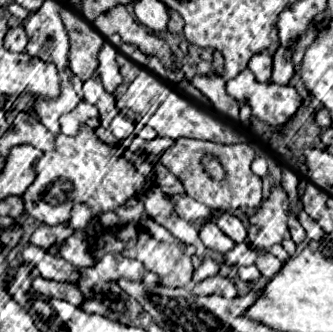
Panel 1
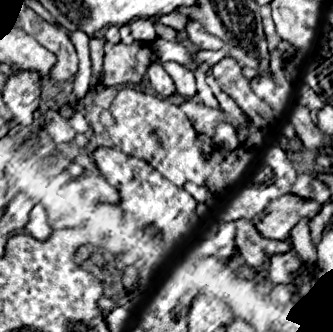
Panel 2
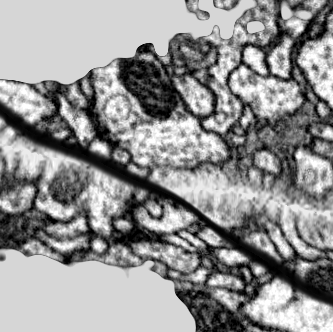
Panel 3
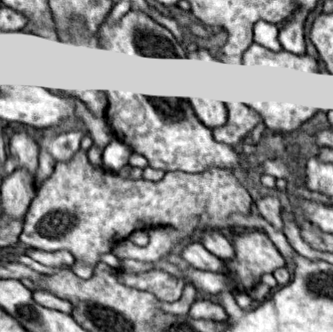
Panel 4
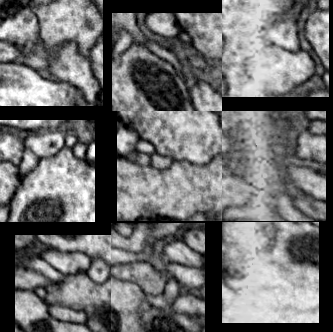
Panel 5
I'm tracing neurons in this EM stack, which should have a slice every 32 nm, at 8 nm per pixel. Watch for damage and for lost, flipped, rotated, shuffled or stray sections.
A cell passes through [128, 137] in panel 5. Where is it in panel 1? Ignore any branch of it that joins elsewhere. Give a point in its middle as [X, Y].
[123, 128]

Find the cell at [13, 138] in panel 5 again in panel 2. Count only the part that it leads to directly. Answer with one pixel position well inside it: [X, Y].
[254, 245]

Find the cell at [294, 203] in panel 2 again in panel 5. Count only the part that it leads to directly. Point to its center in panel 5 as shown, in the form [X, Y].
[2, 180]

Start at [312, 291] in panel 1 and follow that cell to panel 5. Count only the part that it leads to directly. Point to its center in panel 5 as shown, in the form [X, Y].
[310, 281]

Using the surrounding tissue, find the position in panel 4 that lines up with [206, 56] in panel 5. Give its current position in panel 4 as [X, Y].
[205, 24]

